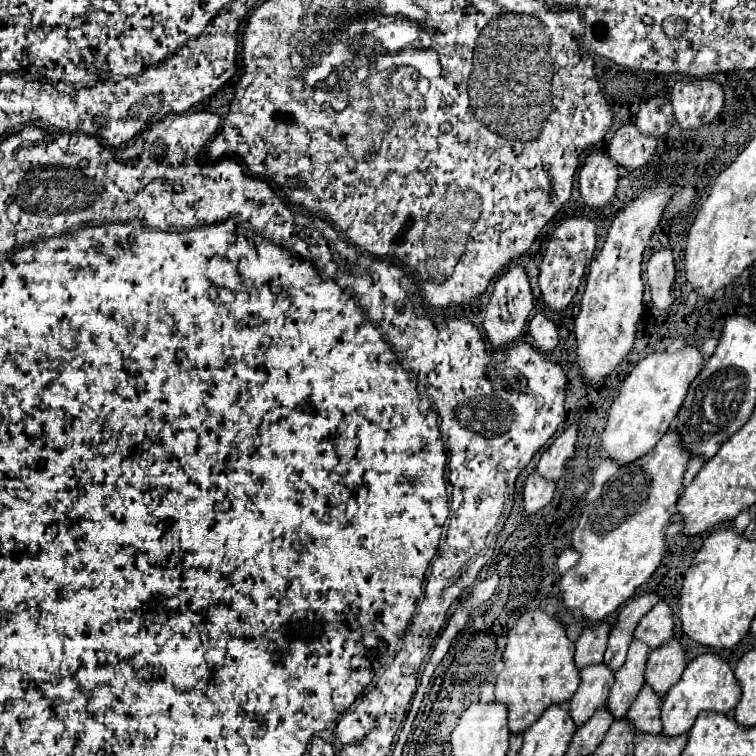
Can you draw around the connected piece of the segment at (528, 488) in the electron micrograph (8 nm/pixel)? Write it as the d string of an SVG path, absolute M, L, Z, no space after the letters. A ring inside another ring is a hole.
M536 470L530 472L526 476L526 482L524 482L524 508L528 512L538 512L540 508L544 508L552 496L554 496L554 488L556 484L552 484L552 480L540 476Z

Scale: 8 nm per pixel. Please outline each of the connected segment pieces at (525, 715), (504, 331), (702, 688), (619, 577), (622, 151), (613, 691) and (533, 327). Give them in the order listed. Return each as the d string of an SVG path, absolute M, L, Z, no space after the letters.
M542 610L520 616L512 628L512 698L494 698L494 702L512 704L508 706L510 734L526 732L548 706L568 702L574 696L578 682L574 644L568 640L562 624Z
M510 266L494 284L494 292L490 296L490 302L486 306L486 318L484 318L484 328L488 334L488 340L492 346L502 346L510 344L520 338L520 334L526 328L530 310L534 308L532 304L532 290L528 284L526 270L522 266Z
M712 652L702 654L686 666L680 682L672 686L672 690L668 690L668 696L664 696L660 714L664 726L662 734L668 738L686 734L694 726L694 720L700 712L712 710L718 714L730 714L736 708L738 700L740 700L740 686L736 684L730 664Z
M666 432L656 444L654 456L620 468L602 486L598 500L588 506L572 532L570 544L580 552L580 560L558 582L562 604L568 610L580 610L586 620L602 622L652 576L666 554L662 528L670 522L668 508L678 500L686 464L688 456L676 448L676 432Z
M632 122L620 126L608 144L608 156L628 170L644 166L654 156L654 152L656 138L642 134Z
M634 640L630 644L628 656L624 666L616 672L616 682L610 688L606 708L610 710L614 720L620 720L624 712L632 706L632 700L638 696L640 688L644 686L644 664L648 660L648 648L640 644L640 640Z
M536 314L530 322L528 322L528 330L534 338L534 342L538 344L538 348L542 352L550 352L556 344L558 344L558 328L556 324L546 318L544 314Z

